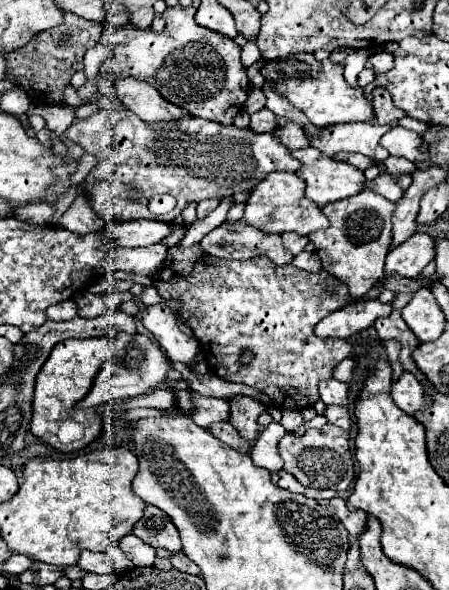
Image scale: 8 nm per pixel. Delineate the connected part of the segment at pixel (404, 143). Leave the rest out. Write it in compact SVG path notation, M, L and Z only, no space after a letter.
M391 125L391 131L385 133L379 141L391 155L395 157L405 157L413 163L417 161L425 161L429 153L421 153L419 145L421 145L421 135L417 135L415 131L409 131L401 125Z

